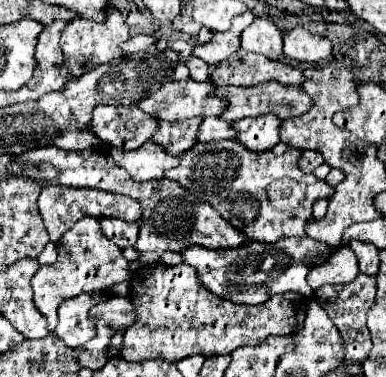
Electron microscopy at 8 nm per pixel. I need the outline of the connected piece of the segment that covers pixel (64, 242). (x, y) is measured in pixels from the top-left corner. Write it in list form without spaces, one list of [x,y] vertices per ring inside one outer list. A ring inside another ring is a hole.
[[[81,218],[75,222],[67,234],[57,242],[59,258],[51,266],[41,266],[31,284],[33,284],[33,300],[37,310],[47,318],[51,330],[57,326],[57,308],[61,302],[75,298],[77,294],[91,294],[99,290],[107,290],[115,284],[127,282],[131,278],[129,262],[123,258],[119,246],[115,246],[103,232],[99,218]]]

